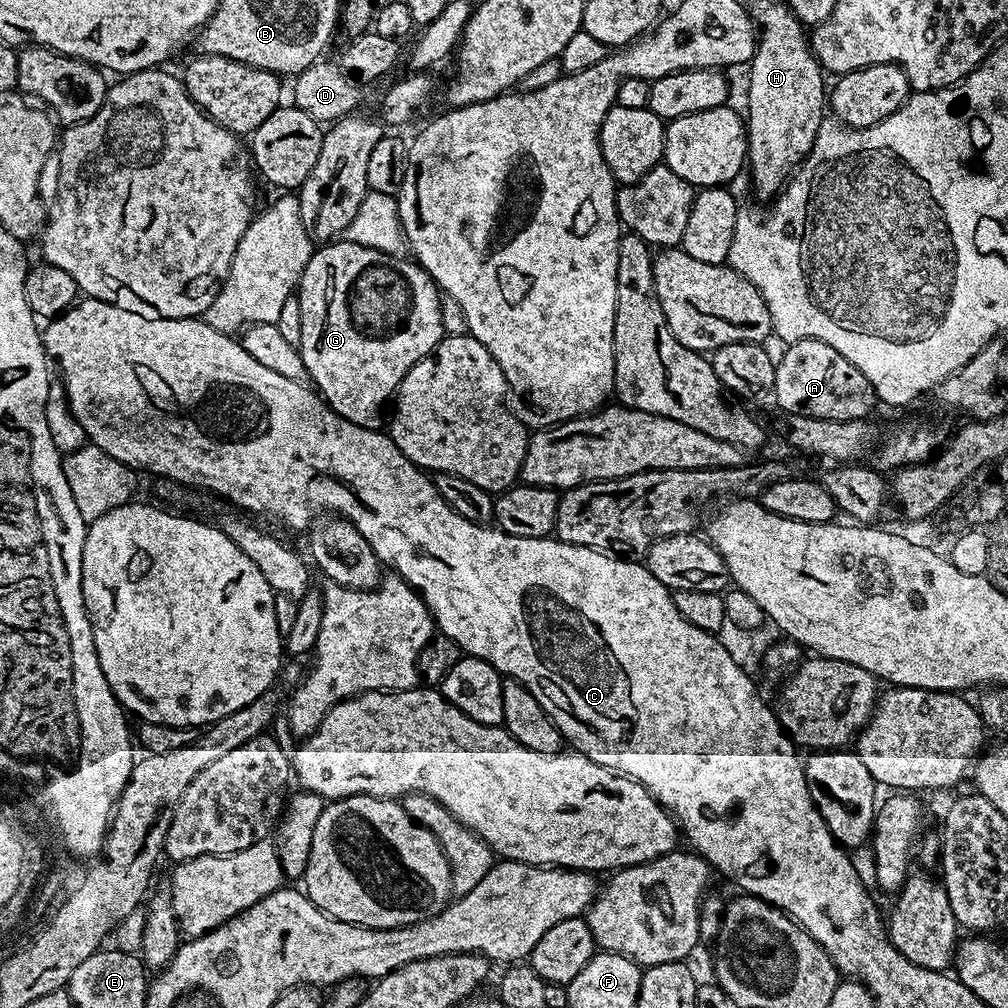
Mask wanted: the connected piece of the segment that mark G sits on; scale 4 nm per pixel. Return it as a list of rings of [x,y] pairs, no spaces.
[[[340,238],[317,247],[300,276],[302,334],[298,349],[307,379],[339,416],[363,428],[381,427],[384,403],[395,397],[404,375],[422,358],[431,356],[446,335],[440,309],[441,289],[419,264],[402,257]]]

